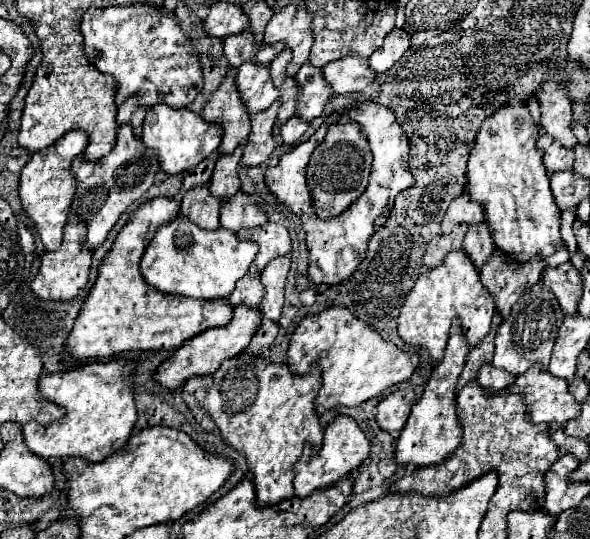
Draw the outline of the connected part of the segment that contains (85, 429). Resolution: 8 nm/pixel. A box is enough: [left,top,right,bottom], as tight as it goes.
[22,360,138,462]

